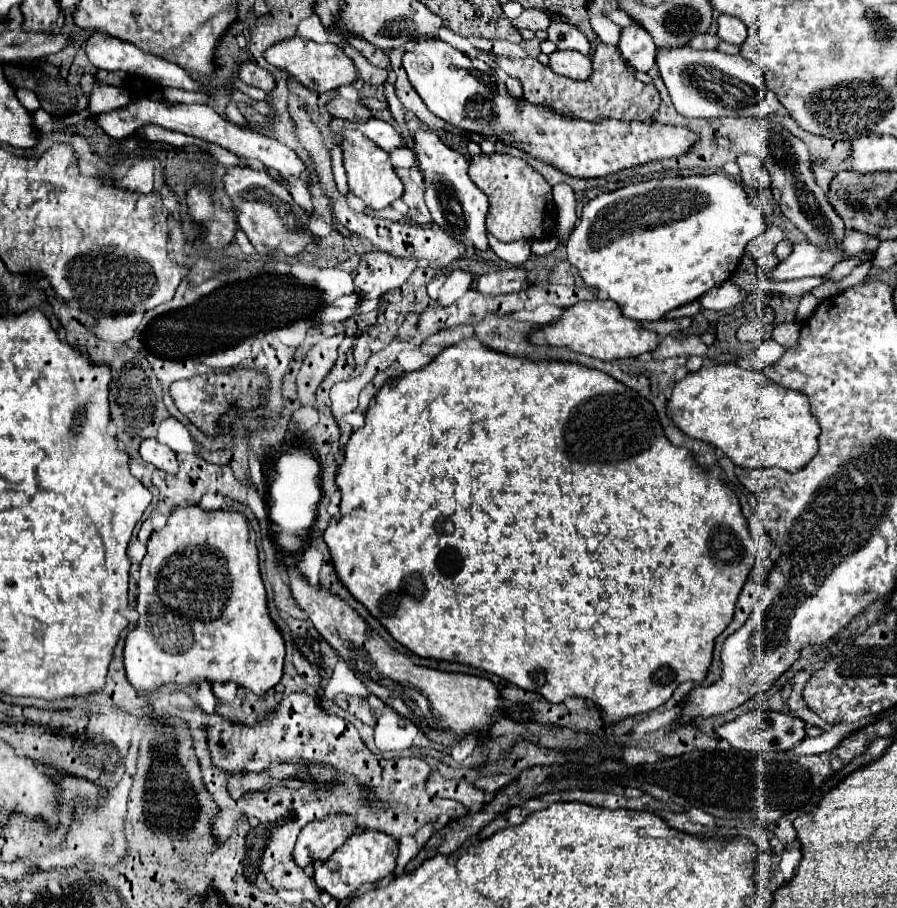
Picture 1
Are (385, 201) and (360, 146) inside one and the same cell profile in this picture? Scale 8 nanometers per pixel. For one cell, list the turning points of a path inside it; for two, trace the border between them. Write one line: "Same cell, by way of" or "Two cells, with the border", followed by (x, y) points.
Same cell, by way of (366, 171)

